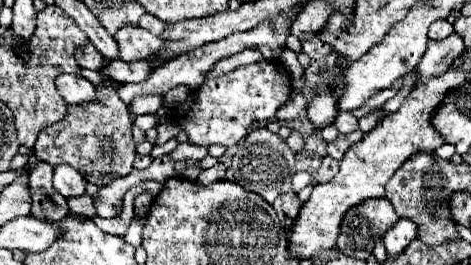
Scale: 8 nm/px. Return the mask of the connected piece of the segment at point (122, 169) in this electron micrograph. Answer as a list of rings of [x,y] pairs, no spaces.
[[[97,87],[95,100],[89,104],[69,106],[67,116],[39,132],[39,138],[33,146],[37,160],[57,164],[69,164],[79,174],[85,176],[87,182],[97,186],[107,186],[113,178],[125,176],[133,168],[135,144],[131,138],[131,116],[129,108],[119,100],[117,90],[109,87]]]

